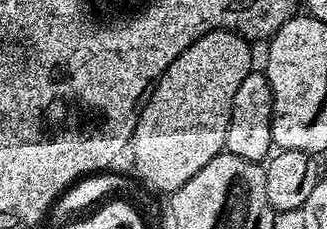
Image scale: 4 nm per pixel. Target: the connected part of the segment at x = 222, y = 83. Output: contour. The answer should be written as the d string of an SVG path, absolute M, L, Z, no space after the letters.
M210 31L209 33L205 33L197 41L193 41L193 45L185 48L165 69L165 73L161 78L155 80L149 94L146 96L145 102L142 104L139 120L135 126L135 131L131 135L129 144L129 156L131 155L132 161L135 162L136 173L153 190L170 193L181 189L181 185L185 185L185 181L189 181L189 177L195 176L200 169L205 169L205 165L209 165L209 161L213 161L213 157L224 154L227 145L227 130L229 129L231 110L233 109L233 97L237 97L237 89L241 89L241 81L245 81L245 77L251 74L253 70L253 64L251 64L251 47L252 44L235 31Z

